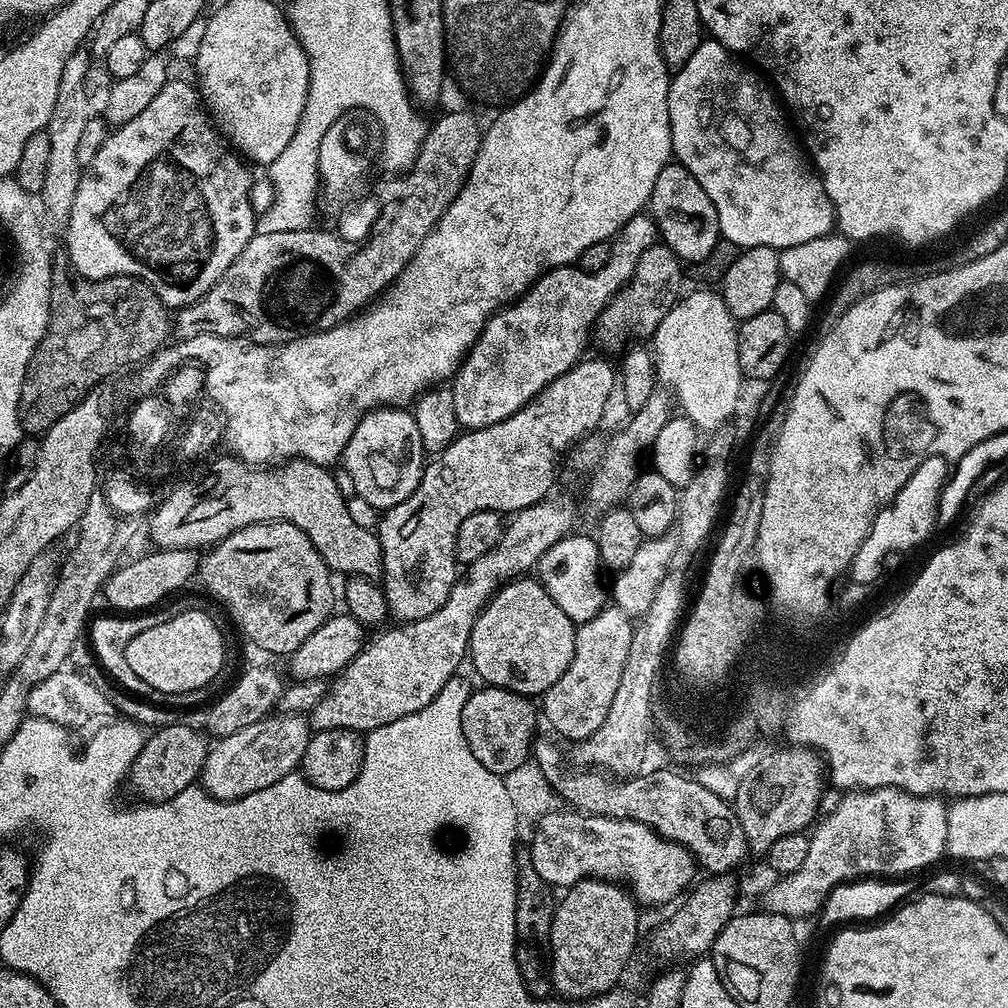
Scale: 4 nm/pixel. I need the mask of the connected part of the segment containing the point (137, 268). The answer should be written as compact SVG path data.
M169 79L167 84L158 90L155 98L150 98L150 106L138 114L138 118L130 118L130 122L113 127L102 142L101 149L94 155L86 171L78 182L78 194L74 194L74 202L66 217L68 223L68 257L67 263L80 276L87 280L101 280L111 276L133 276L149 284L158 294L158 298L169 310L179 310L200 300L230 270L230 266L246 250L252 237L258 231L257 213L252 213L252 200L248 195L252 192L252 176L248 173L249 165L218 135L217 129L210 123L197 89L192 88L184 80Z

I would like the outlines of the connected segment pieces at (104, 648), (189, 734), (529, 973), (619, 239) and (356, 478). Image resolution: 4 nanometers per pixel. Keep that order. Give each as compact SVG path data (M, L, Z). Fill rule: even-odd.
M148 610L143 614L108 614L112 616L100 616L97 620L95 617L90 624L92 650L100 662L100 667L121 689L127 690L129 688L134 695L141 696L144 700L153 700L160 708L192 708L195 704L201 703L200 705L203 705L205 703L203 691L159 692L154 690L154 686L142 682L142 678L138 678L138 674L134 674L134 670L130 670L130 666L126 666L126 646L130 642L130 638L134 638L134 634L138 634L142 630L150 630L150 626L158 626L158 622L168 620L169 613L160 611L164 610Z
M168 724L144 741L138 758L132 763L130 785L144 802L169 800L182 790L193 787L200 779L200 772L208 757L210 740L199 727L188 724Z
M521 855L518 864L519 867L516 870L516 905L514 906L518 974L522 974L522 982L533 998L546 1000L553 995L552 970L546 959L546 953L549 951L548 939L554 922L558 896L551 884L538 878L538 870L534 870L531 855Z
M641 214L630 218L630 222L626 222L626 226L622 226L611 241L610 262L606 262L606 266L597 272L573 271L573 276L568 280L568 296L552 296L553 277L541 276L516 303L492 313L450 384L459 427L464 430L485 428L510 418L510 414L522 410L543 388L580 363L586 352L584 347L588 340L590 344L590 333L604 307L628 283L634 274L634 266L638 266L638 258L642 258L642 254L646 254L646 250L650 250L650 246L657 242L656 222L651 215Z
M400 406L373 408L371 412L366 413L358 422L354 434L350 434L350 442L344 448L343 464L352 479L351 491L366 498L366 502L370 502L370 506L377 510L393 508L398 506L398 502L410 498L410 494L414 494L414 490L420 485L426 467L426 453L413 413Z

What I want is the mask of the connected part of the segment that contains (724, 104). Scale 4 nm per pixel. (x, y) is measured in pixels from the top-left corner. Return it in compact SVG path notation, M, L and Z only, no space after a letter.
M708 38L701 42L698 50L694 50L694 54L690 54L690 62L686 62L680 68L675 69L668 85L668 113L670 114L672 150L675 159L686 170L690 170L690 174L694 174L694 178L698 178L698 186L702 186L702 190L706 190L706 195L710 197L710 202L714 202L714 210L718 210L721 237L729 240L731 244L736 245L741 250L757 248L758 246L783 250L790 246L802 246L802 242L814 242L814 238L829 235L834 228L834 213L830 198L824 189L824 183L820 181L819 175L810 163L805 149L801 147L798 140L792 137L792 132L788 129L787 122L784 121L785 113L782 111L777 97L771 91L768 93L764 89L763 82L751 72L751 70L753 71L751 67L748 67L749 69L743 68L739 62L741 63L733 53L728 51L726 46L722 46L716 40Z

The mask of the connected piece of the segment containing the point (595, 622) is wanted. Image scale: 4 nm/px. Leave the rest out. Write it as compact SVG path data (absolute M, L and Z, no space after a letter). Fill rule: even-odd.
M606 606L590 622L579 625L576 629L576 653L562 678L550 686L542 697L542 716L548 719L548 724L557 732L557 737L565 736L571 742L579 742L590 738L602 722L606 722L606 714L610 714L610 706L614 702L614 694L618 694L618 682L622 679L622 670L626 670L626 658L630 655L630 642L634 631L633 617L621 608Z

